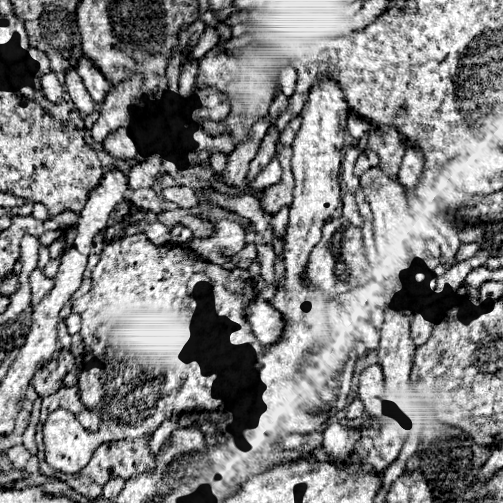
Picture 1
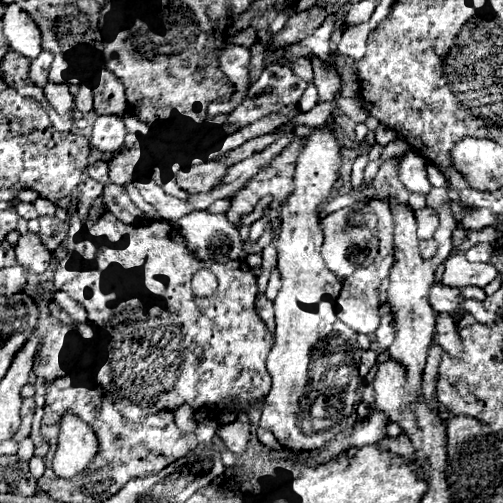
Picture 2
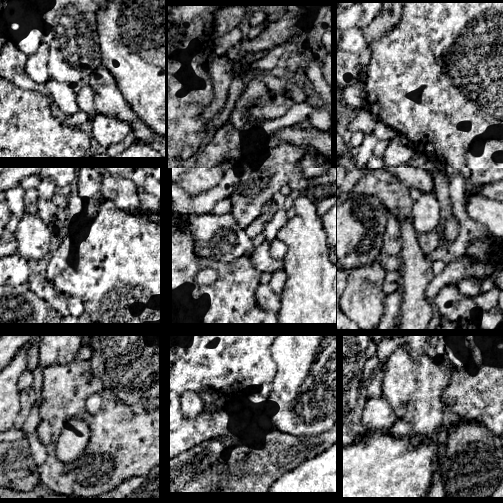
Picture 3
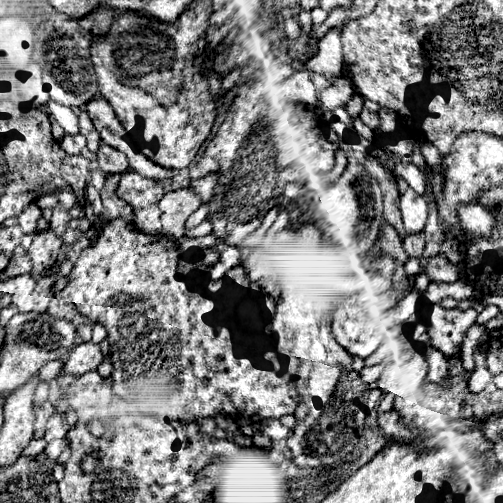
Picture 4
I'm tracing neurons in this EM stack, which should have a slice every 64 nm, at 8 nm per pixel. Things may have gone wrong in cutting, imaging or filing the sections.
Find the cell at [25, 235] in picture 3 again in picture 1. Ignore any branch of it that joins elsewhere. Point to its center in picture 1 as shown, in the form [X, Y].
[42, 286]

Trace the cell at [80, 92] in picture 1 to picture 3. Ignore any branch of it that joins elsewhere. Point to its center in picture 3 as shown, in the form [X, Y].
[85, 99]

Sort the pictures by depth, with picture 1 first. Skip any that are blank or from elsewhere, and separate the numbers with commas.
1, 2, 3, 4

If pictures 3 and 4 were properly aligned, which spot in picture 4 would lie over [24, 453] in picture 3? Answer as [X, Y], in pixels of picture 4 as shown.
[39, 468]

